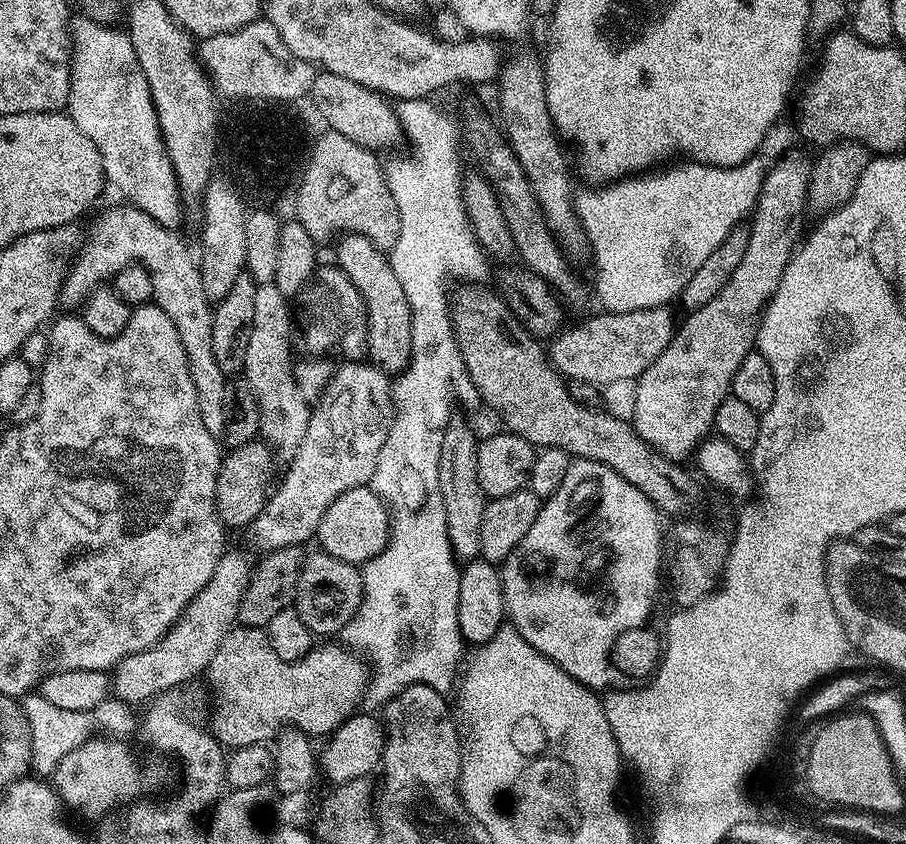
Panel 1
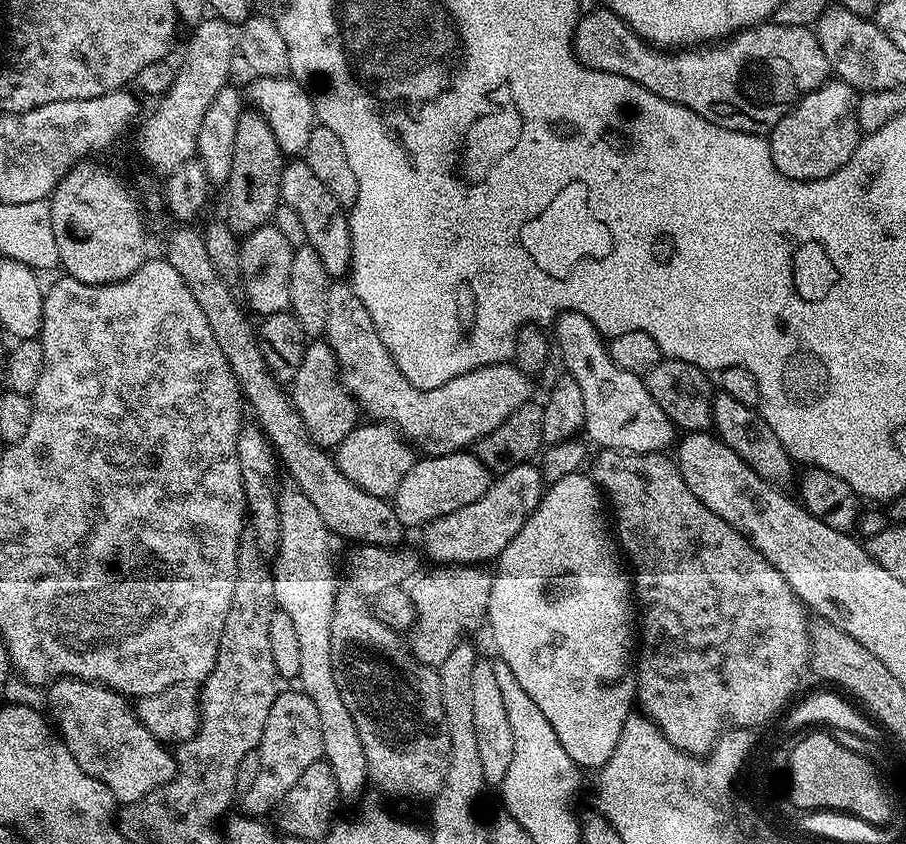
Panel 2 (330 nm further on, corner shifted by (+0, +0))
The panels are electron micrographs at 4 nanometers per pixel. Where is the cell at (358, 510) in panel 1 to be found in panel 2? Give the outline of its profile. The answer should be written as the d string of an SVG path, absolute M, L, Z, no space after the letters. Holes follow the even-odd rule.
M535 463L519 464L507 469L501 478L493 479L492 484L478 498L478 502L470 502L470 506L462 506L462 510L454 510L454 514L446 514L437 520L423 525L424 548L422 552L440 566L463 566L466 564L483 565L484 560L495 561L502 550L522 530L526 518L540 505L546 481Z

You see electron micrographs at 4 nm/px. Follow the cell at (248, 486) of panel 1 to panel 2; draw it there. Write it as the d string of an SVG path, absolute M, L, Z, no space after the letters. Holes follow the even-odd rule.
M313 339L305 347L302 366L298 366L298 374L294 374L290 385L290 399L306 430L312 435L313 442L325 450L335 449L342 442L342 438L346 438L346 434L350 434L350 430L357 426L358 405L340 381L336 356L323 339Z

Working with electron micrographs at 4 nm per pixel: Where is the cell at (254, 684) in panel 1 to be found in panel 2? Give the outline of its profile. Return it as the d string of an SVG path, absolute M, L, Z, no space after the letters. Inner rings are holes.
M475 564L436 566L433 569L433 572L417 575L410 584L416 611L416 623L410 629L410 647L417 664L439 669L454 646L467 637L464 635L487 621L493 573L489 569L487 572L487 567Z

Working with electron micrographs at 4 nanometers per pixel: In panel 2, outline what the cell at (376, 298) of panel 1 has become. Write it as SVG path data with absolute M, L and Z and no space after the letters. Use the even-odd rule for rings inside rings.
M292 158L285 163L280 182L280 199L290 206L290 210L297 212L306 230L308 245L318 253L318 258L322 258L322 266L326 266L329 277L347 277L352 267L352 243L346 210L338 198L334 198L334 194L322 186L322 181L303 158Z

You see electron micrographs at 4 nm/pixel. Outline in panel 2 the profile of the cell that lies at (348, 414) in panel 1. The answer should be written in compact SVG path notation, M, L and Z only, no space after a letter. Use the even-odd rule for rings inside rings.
M333 282L330 286L323 339L331 346L340 368L340 381L356 400L359 411L373 421L394 425L405 440L424 447L429 456L459 452L475 445L486 434L498 430L518 406L533 399L529 373L512 362L487 364L433 388L419 388L406 382L402 370L398 370L394 358L382 346L382 338L378 338L362 298L348 282Z

